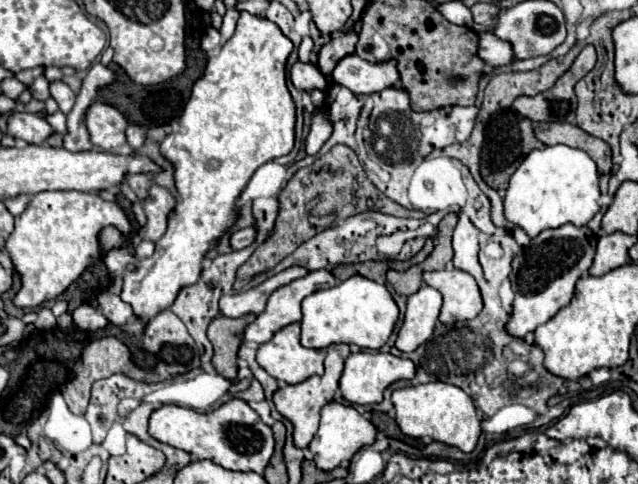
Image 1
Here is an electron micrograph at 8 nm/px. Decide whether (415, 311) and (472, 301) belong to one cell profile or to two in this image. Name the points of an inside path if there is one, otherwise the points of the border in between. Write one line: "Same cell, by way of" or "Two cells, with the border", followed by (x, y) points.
Two cells, with the border (423, 283), (436, 288), (443, 296), (438, 324)

